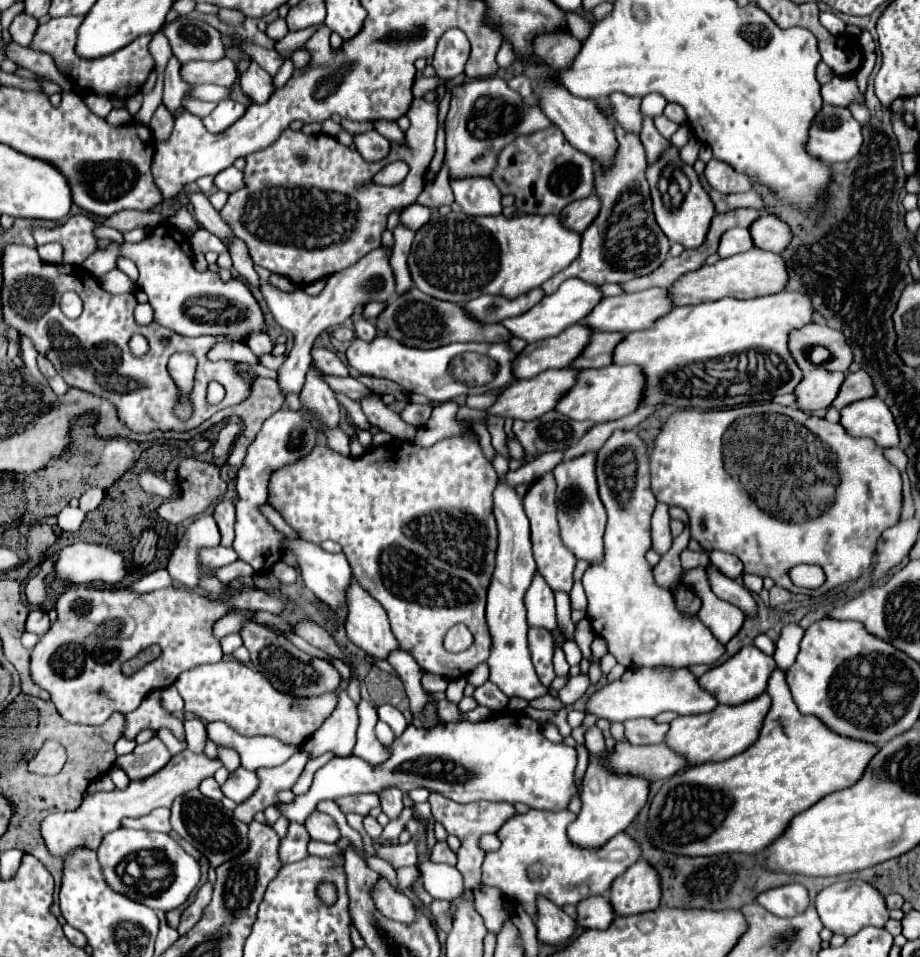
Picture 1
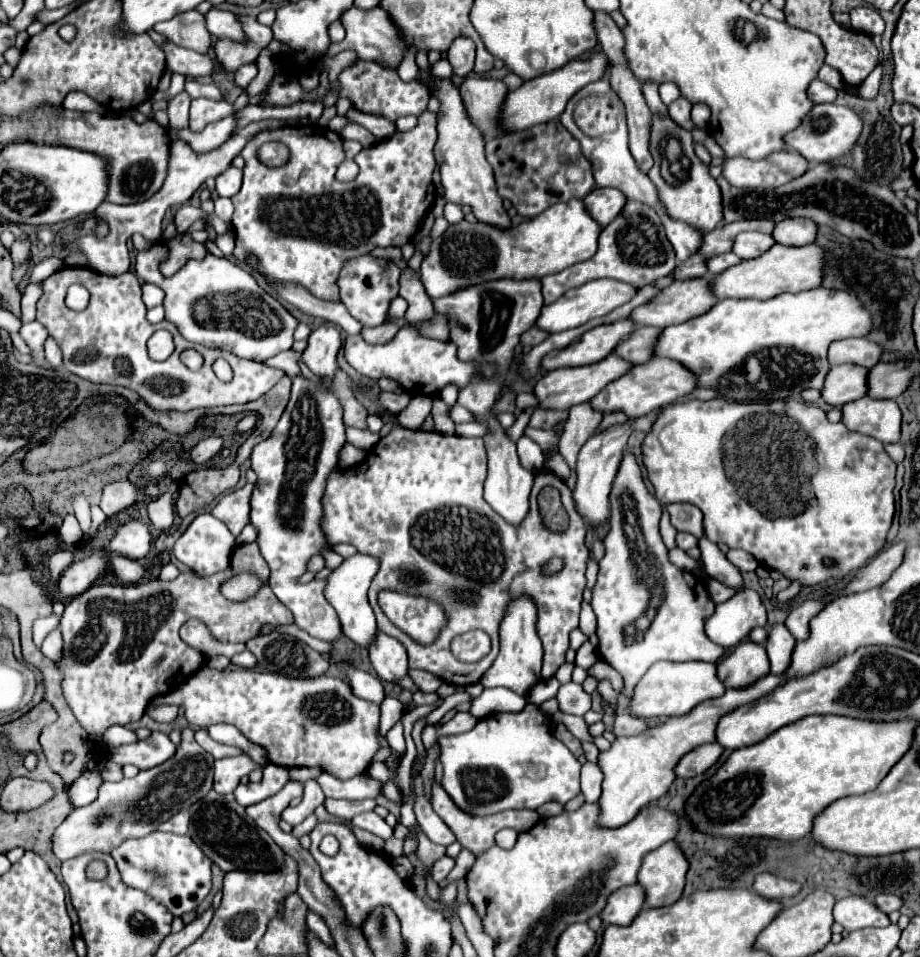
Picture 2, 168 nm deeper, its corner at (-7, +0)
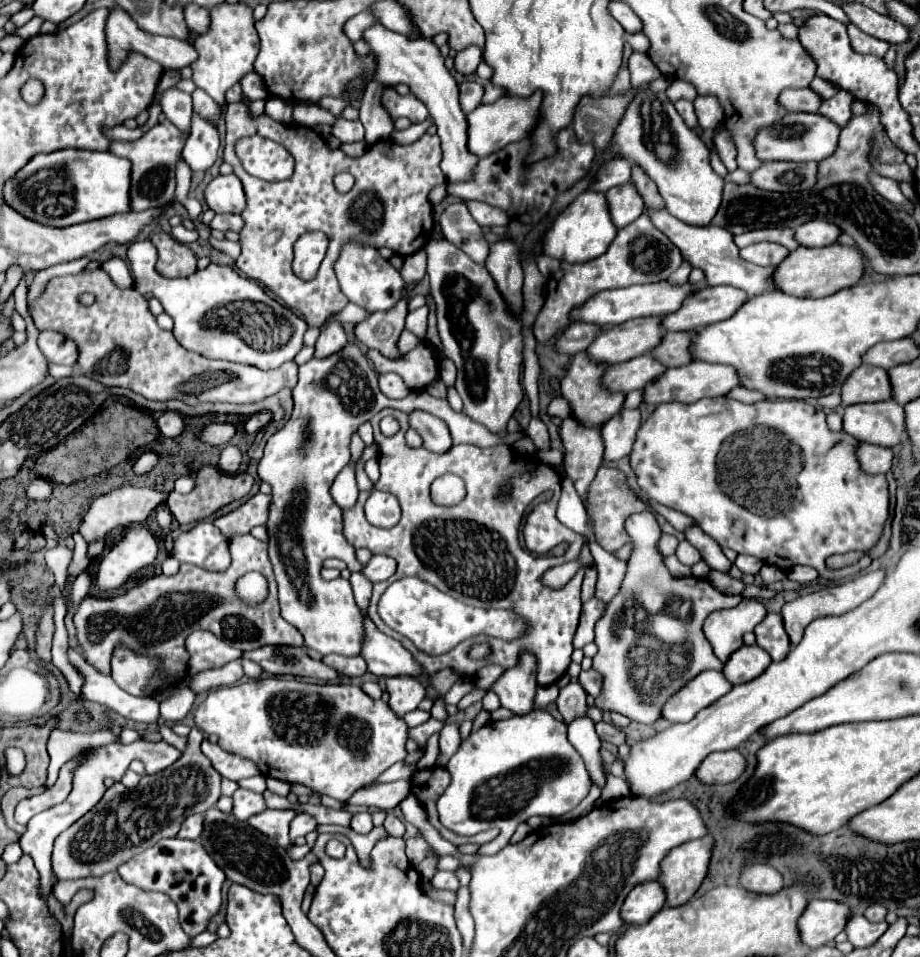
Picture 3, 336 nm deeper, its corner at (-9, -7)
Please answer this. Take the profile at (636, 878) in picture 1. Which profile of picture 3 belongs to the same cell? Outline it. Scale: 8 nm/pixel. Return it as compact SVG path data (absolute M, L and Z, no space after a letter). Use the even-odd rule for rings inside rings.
M711 835L703 839L689 841L673 849L661 863L659 881L667 889L667 905L677 907L685 905L695 891L701 887L707 865L711 861L711 849L715 847L715 839Z

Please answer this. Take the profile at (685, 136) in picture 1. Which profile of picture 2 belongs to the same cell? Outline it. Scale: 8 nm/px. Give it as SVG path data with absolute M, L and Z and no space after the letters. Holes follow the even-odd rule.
M695 104L693 110L691 110L691 118L693 118L693 124L697 128L707 128L707 122L709 122L709 108L705 104Z

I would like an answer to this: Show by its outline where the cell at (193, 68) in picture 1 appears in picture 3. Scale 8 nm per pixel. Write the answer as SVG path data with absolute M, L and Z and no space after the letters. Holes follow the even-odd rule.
M119 5L109 9L107 49L111 53L111 69L119 69L119 65L123 65L123 57L127 57L127 53L135 53L135 51L141 55L147 55L149 59L153 59L157 63L161 63L165 69L183 69L185 65L191 65L197 59L197 51L193 49L193 45L189 41L179 41L175 37L143 33L143 29L139 29L139 25L135 25L131 15L127 15L127 11L121 9Z

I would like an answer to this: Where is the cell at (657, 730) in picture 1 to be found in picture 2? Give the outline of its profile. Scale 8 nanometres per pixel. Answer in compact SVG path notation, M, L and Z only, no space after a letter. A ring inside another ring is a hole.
M617 716L615 718L615 736L637 736L637 734L643 734L647 730L647 722L643 718L637 718L637 716Z

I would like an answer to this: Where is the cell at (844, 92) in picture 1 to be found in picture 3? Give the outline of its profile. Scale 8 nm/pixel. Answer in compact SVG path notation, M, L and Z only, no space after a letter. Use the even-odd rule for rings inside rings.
M785 89L779 95L779 105L783 105L787 111L803 111L803 113L817 113L821 99L817 93L807 89Z

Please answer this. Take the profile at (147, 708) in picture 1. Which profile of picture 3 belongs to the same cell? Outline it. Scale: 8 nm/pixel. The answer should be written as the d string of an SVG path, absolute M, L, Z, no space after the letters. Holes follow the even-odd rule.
M193 727L185 753L171 767L155 775L145 775L133 791L121 783L107 789L89 813L55 839L51 855L55 879L71 881L117 871L117 867L123 861L129 861L135 853L153 847L163 837L175 837L185 817L211 809L221 797L221 775L215 773L211 761L203 757L199 749L201 741L203 731Z

